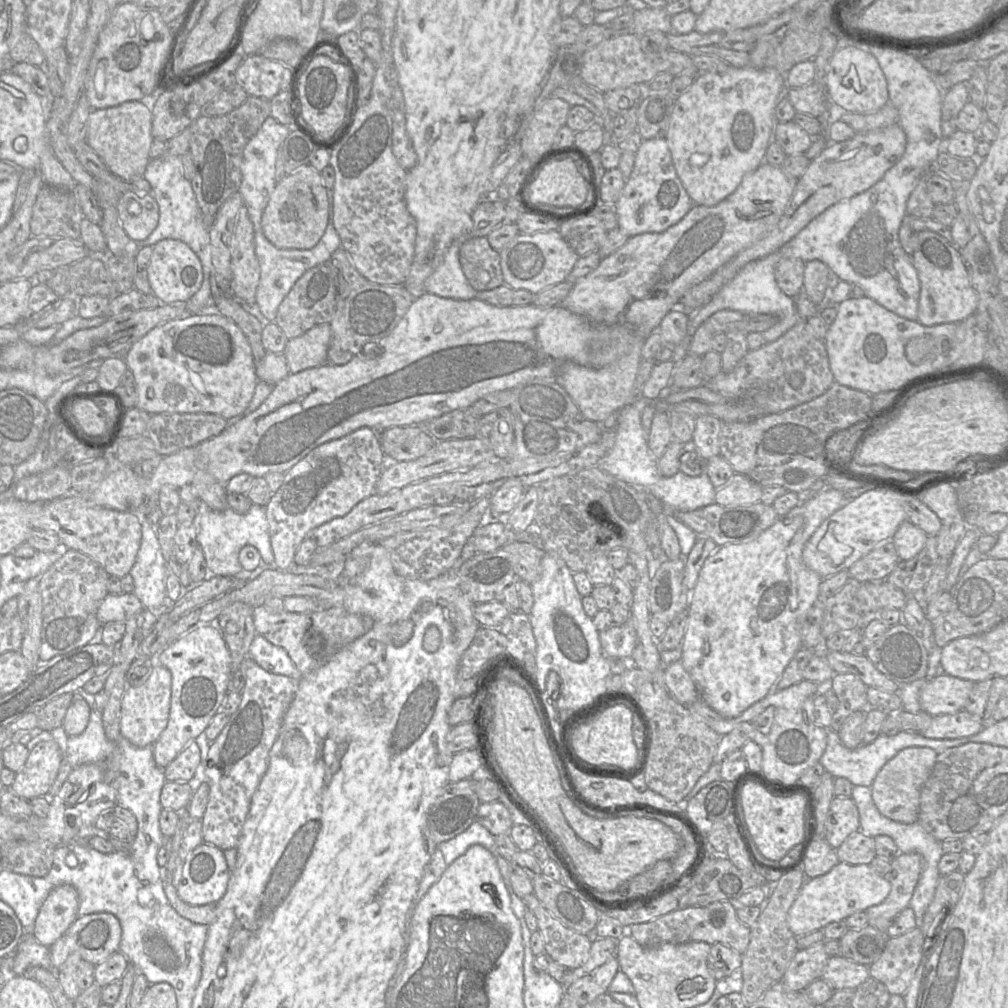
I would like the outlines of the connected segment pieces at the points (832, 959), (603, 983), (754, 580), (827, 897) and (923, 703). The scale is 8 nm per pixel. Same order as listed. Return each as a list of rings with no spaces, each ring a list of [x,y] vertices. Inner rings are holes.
[[[830,956],[821,978],[834,990],[855,990],[869,977],[869,966],[853,962],[842,956]]]
[[[610,957],[594,971],[576,978],[566,987],[566,993],[582,1007],[598,996],[608,993],[608,987],[619,970],[617,957]]]
[[[823,489],[780,516],[754,539],[718,546],[705,560],[690,593],[681,662],[693,678],[700,699],[721,716],[737,717],[771,693],[786,666],[801,648],[799,618],[818,599],[819,585],[823,580],[804,564],[802,551],[816,529],[849,500],[839,490]]]
[[[839,861],[826,874],[805,881],[788,911],[788,927],[796,937],[815,930],[822,930],[830,923],[845,921],[846,918],[857,912],[864,912],[868,908],[882,903],[888,897],[890,891],[890,882],[877,874],[869,864],[852,865]]]
[[[946,673],[927,678],[919,695],[921,710],[931,716],[953,714],[964,709],[974,686],[971,680],[964,680]]]

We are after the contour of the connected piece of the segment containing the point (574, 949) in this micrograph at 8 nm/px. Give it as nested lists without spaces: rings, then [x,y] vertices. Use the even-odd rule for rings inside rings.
[[[534,893],[525,896],[523,901],[537,918],[545,954],[567,968],[580,968],[588,959],[593,936],[579,934],[563,925]]]

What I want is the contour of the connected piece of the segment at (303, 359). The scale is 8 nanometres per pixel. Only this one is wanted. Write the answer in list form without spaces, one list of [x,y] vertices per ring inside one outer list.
[[[329,323],[320,324],[304,334],[288,339],[284,351],[290,373],[297,373],[327,362],[332,332]]]

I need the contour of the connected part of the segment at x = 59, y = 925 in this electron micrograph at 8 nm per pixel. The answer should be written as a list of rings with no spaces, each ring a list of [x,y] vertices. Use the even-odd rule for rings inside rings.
[[[71,885],[54,888],[41,906],[33,936],[43,946],[53,945],[79,917],[79,895]]]

